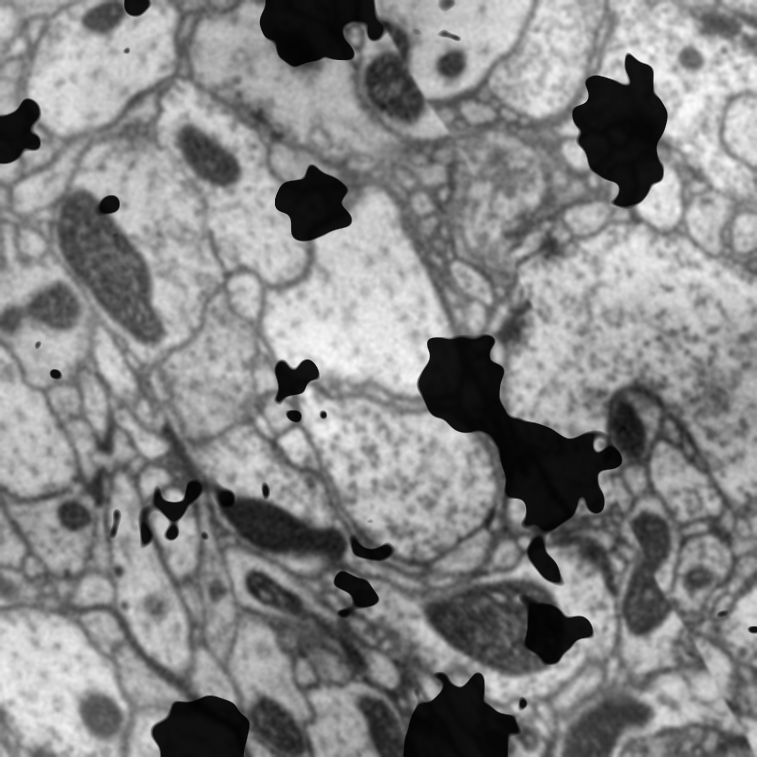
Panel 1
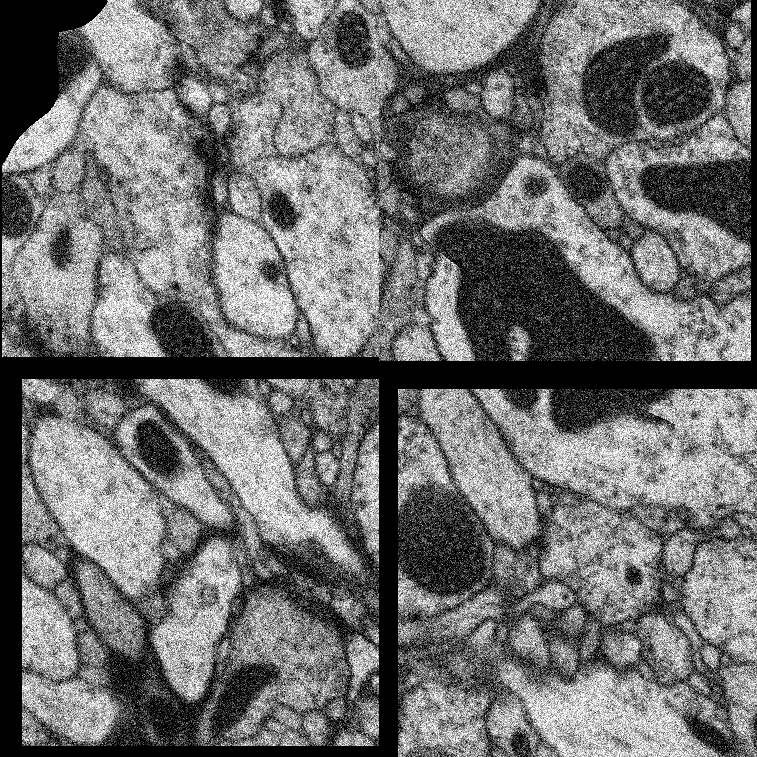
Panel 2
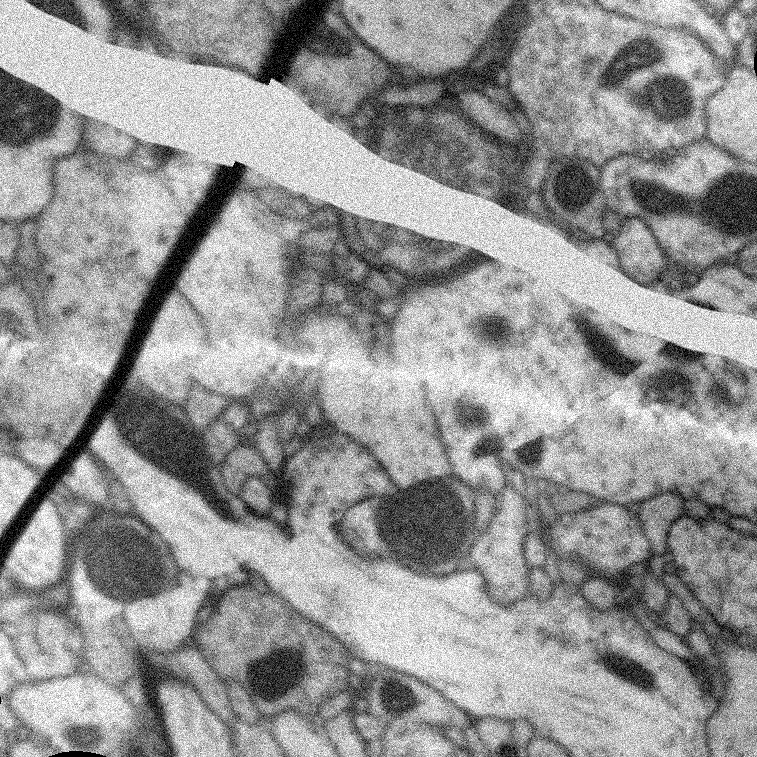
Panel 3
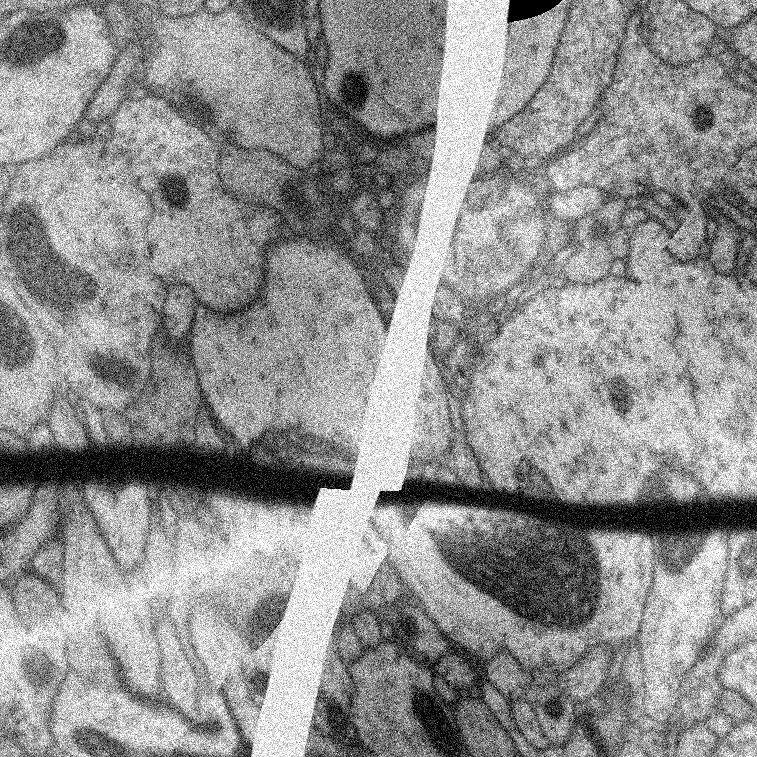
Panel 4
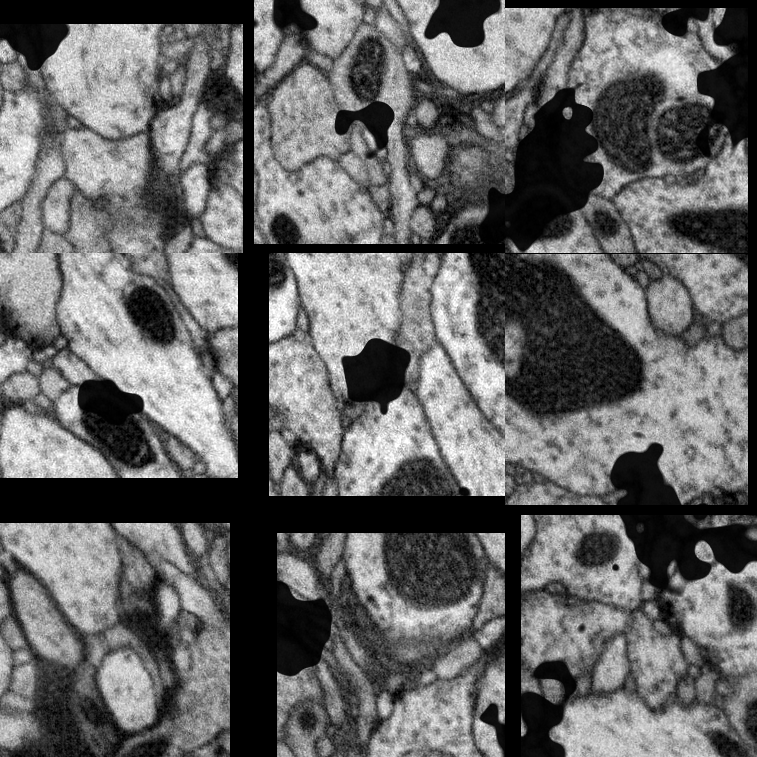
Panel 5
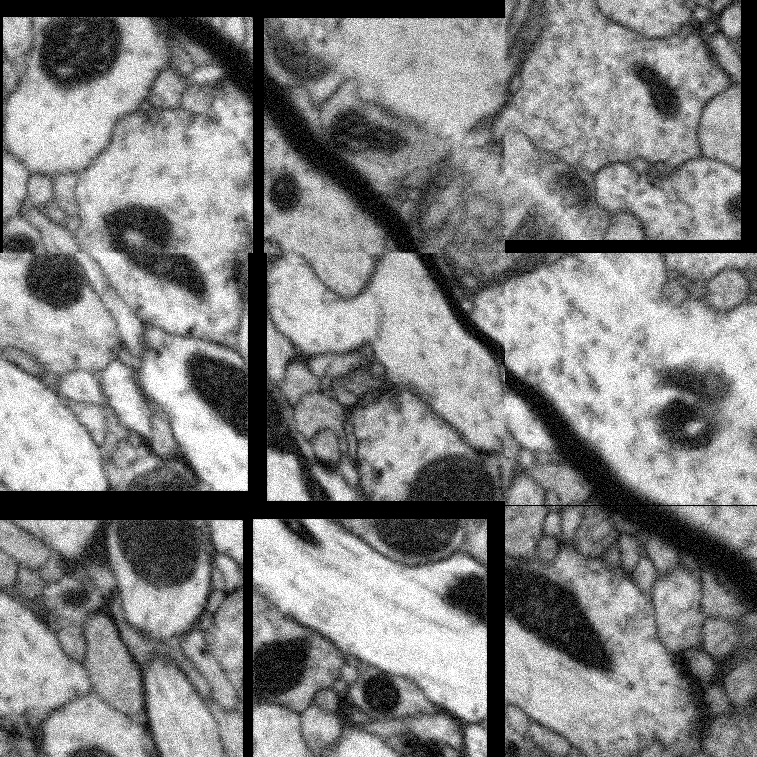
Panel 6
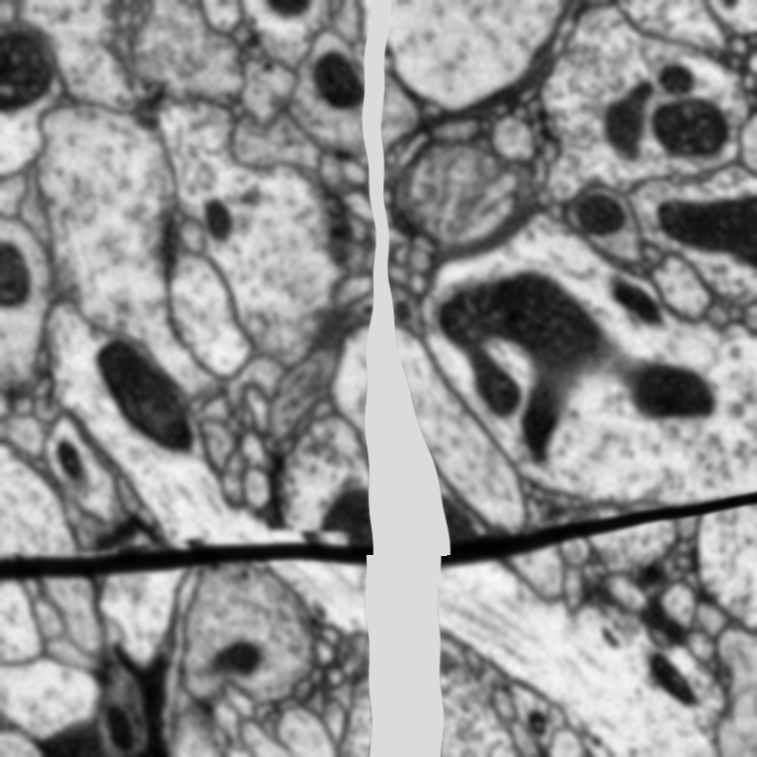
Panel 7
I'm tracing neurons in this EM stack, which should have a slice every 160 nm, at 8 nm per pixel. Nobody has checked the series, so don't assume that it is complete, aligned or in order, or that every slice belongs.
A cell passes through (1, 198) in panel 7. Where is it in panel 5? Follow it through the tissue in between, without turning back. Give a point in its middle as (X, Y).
(57, 207)

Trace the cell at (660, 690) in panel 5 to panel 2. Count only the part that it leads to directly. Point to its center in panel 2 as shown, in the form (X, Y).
(667, 651)

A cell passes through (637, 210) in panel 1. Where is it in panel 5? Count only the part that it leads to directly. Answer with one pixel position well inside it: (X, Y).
(670, 311)

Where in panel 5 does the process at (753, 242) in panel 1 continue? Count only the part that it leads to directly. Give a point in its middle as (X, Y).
(737, 334)

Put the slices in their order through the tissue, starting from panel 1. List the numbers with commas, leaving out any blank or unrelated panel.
1, 4, 6, 3, 7, 2, 5

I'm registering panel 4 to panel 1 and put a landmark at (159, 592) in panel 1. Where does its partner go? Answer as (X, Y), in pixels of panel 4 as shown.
(104, 554)

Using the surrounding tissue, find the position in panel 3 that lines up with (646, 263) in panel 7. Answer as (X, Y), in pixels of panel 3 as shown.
(610, 238)

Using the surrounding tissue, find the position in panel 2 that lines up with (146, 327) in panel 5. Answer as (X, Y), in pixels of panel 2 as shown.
(174, 340)

